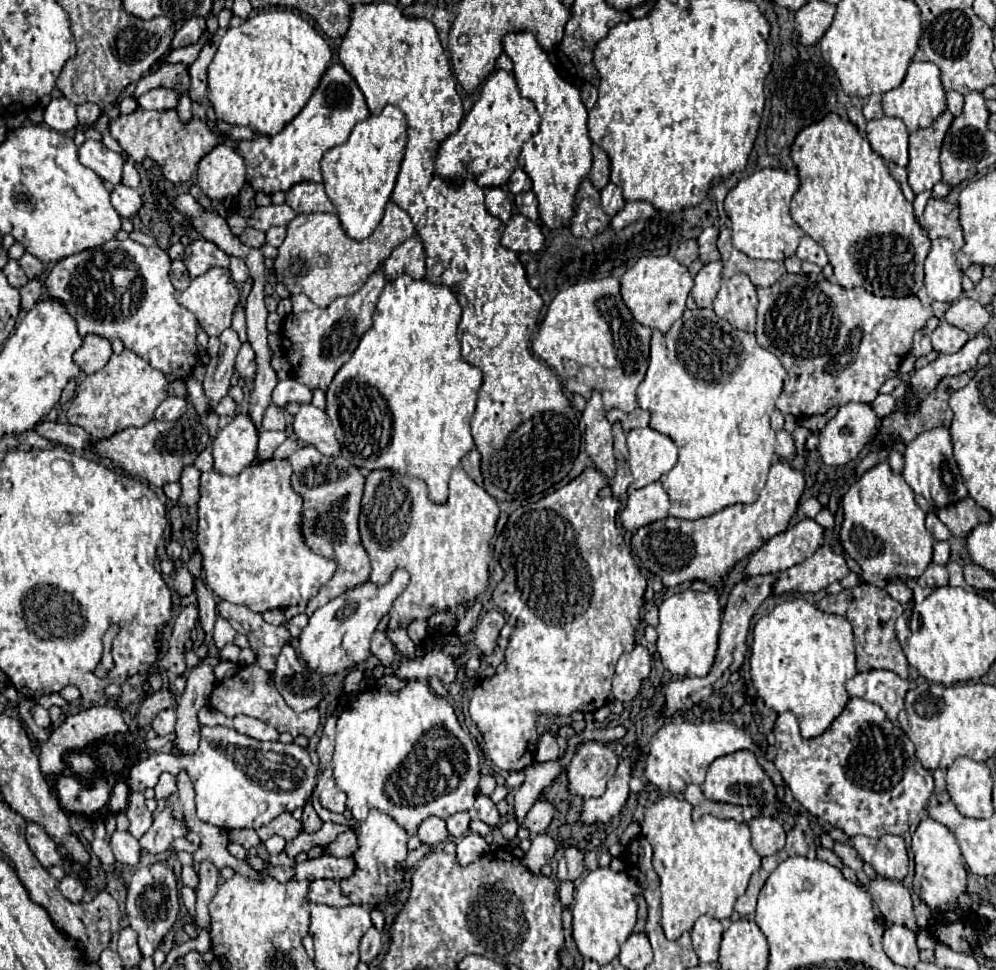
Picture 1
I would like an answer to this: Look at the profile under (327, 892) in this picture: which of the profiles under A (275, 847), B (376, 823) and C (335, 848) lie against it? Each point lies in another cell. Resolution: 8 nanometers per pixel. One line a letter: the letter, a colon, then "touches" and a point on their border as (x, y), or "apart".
A: apart
B: touches (342, 892)
C: apart

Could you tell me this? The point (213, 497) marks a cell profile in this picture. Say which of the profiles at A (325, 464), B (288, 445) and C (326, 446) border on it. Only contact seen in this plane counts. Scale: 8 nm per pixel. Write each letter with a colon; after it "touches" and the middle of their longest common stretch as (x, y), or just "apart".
A: touches (302, 533)
B: touches (280, 458)
C: apart

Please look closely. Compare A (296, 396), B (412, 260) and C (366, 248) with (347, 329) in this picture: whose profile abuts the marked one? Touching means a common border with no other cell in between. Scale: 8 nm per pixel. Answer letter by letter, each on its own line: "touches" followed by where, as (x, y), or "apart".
A: touches (301, 382)
B: touches (384, 275)
C: touches (337, 298)

